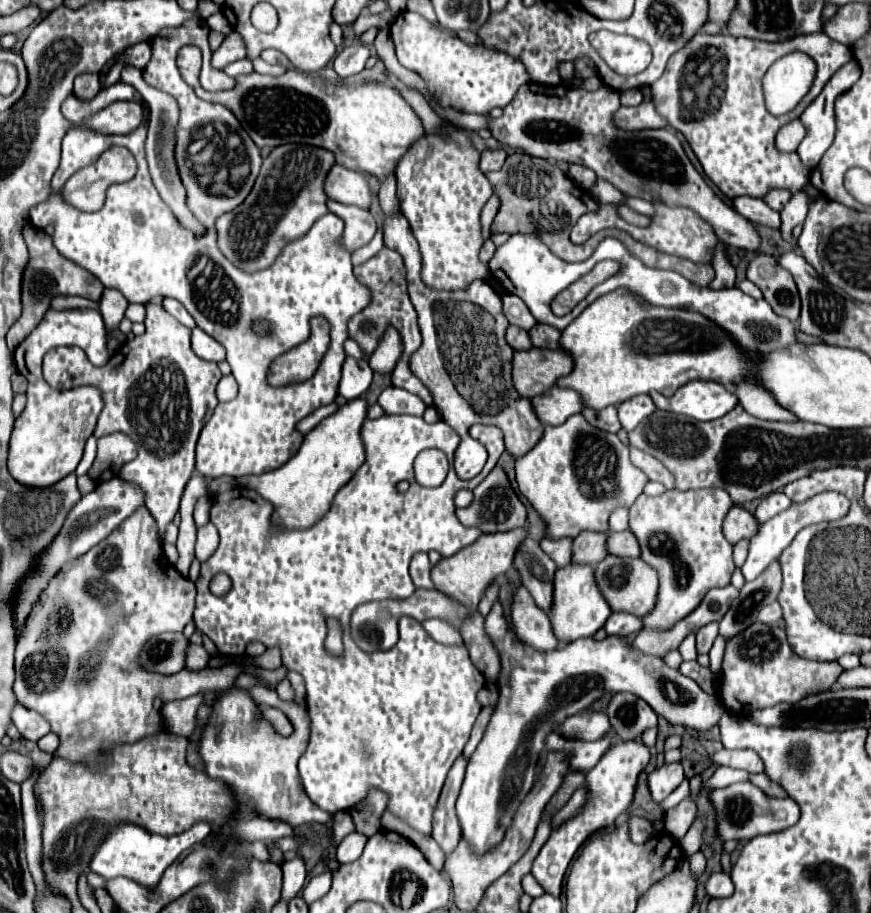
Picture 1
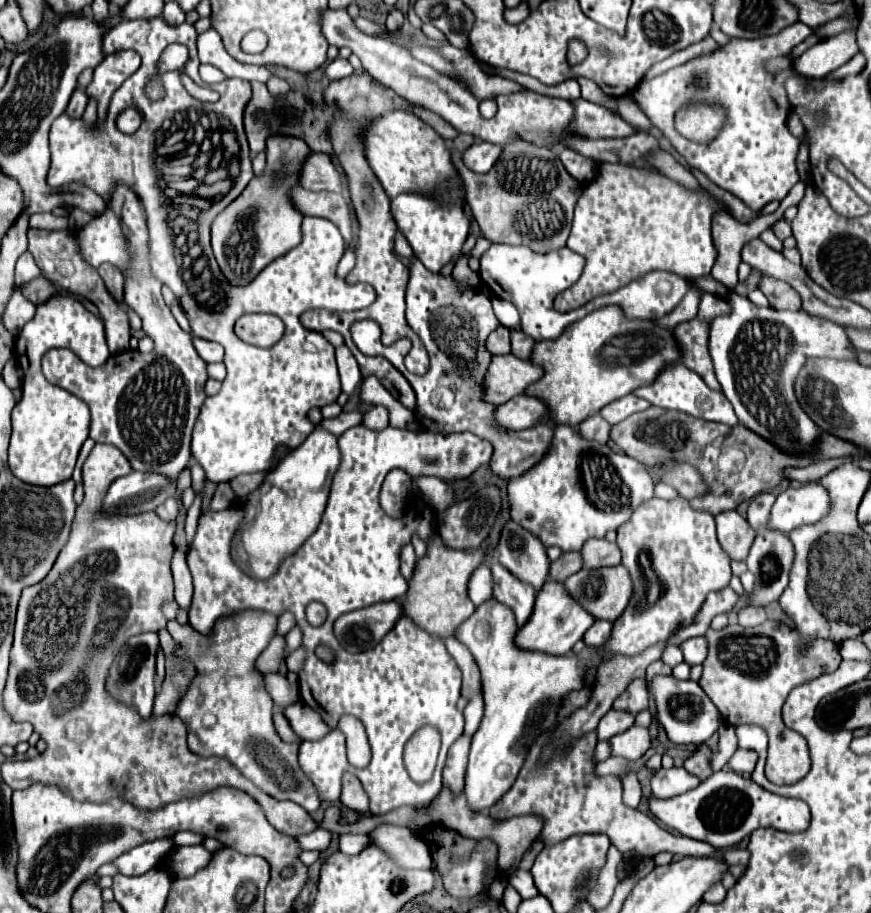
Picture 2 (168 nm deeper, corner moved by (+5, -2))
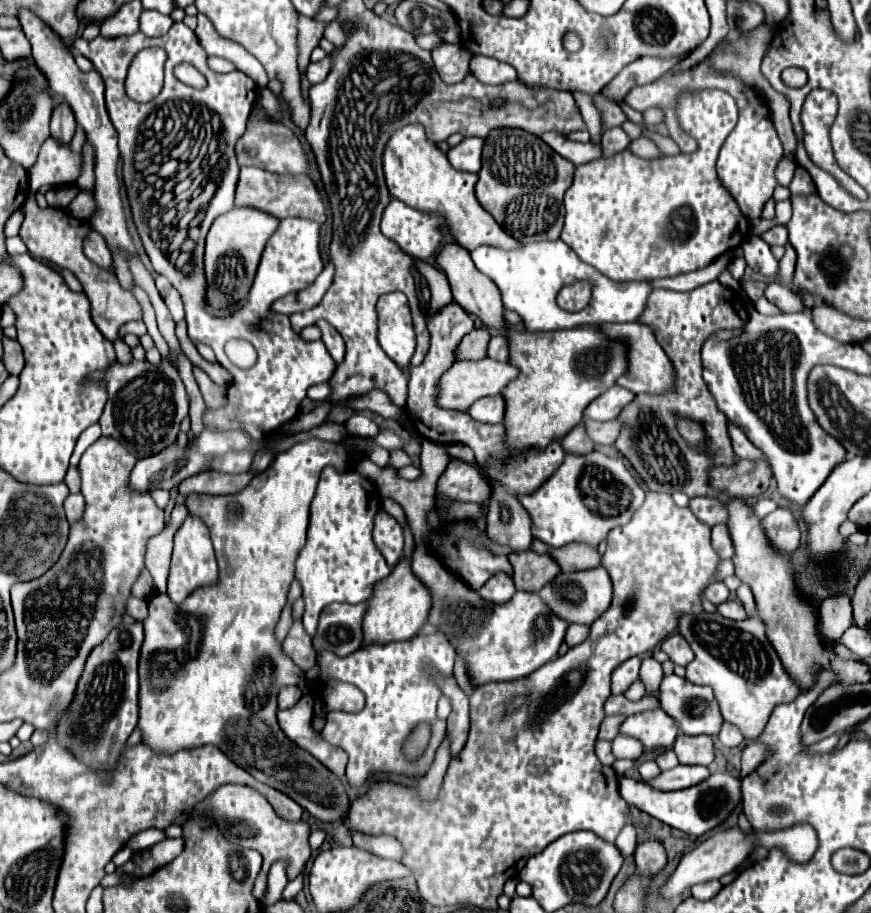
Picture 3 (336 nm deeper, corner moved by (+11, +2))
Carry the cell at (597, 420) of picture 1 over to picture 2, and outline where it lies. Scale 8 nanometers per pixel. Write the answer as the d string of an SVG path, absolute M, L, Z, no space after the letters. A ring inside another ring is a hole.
M594 414L578 426L578 434L582 434L582 438L586 438L586 440L606 444L610 438L610 424L606 424L606 420L602 420L600 414Z

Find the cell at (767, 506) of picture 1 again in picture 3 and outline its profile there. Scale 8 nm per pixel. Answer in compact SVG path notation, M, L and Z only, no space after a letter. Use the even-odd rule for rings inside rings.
M760 498L758 502L754 502L752 504L752 510L754 510L754 514L758 516L758 518L764 518L764 516L768 516L770 512L774 512L778 506L776 506L776 502L774 500L770 500L770 498Z

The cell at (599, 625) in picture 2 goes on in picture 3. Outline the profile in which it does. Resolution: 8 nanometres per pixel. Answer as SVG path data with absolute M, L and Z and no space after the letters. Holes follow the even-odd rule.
M570 624L564 640L566 640L568 646L576 646L576 644L584 642L588 636L590 636L590 626L586 626L586 624Z

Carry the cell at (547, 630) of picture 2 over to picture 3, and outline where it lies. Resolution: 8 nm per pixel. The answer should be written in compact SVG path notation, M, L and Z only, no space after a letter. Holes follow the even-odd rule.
M416 548L412 558L414 574L430 588L434 598L428 622L446 634L450 644L456 644L464 652L464 660L476 684L524 678L558 656L558 648L564 642L570 624L550 612L538 594L520 590L508 604L492 606L480 600L464 582L456 580L426 548Z

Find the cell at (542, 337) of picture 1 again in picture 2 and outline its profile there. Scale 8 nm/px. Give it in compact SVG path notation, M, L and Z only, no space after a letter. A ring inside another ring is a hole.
M512 330L512 334L510 334L510 348L512 348L514 356L518 356L522 360L528 360L530 354L532 354L532 348L534 348L534 340L530 336L526 336L524 332Z

